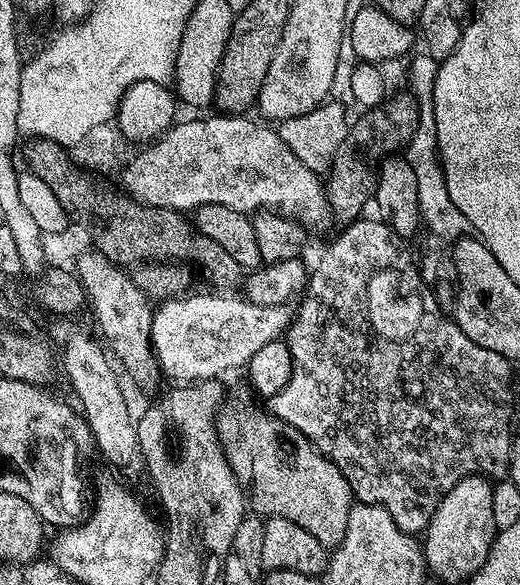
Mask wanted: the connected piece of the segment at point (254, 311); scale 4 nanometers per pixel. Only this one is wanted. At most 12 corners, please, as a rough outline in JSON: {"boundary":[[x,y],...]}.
{"boundary":[[221,292],[162,301],[166,379],[220,379],[293,324],[292,305]]}

